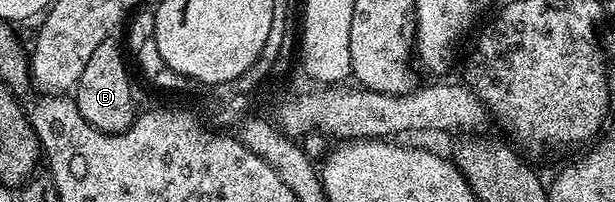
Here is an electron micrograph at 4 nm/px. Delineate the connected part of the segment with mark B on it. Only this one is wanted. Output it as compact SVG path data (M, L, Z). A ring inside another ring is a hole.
M117 37L104 39L96 52L92 52L78 85L72 91L76 108L80 108L80 116L88 120L105 134L123 134L131 126L136 117L134 110L134 90L130 87L130 70L126 67L126 58L118 47Z

